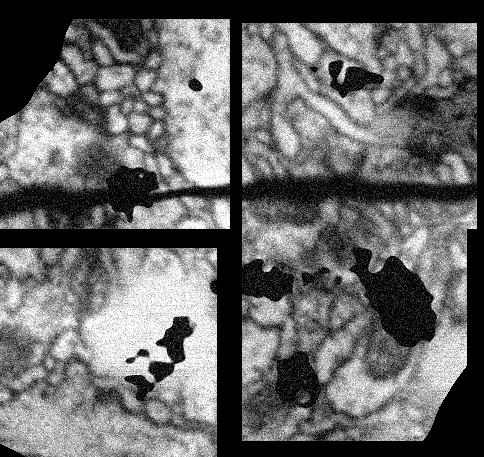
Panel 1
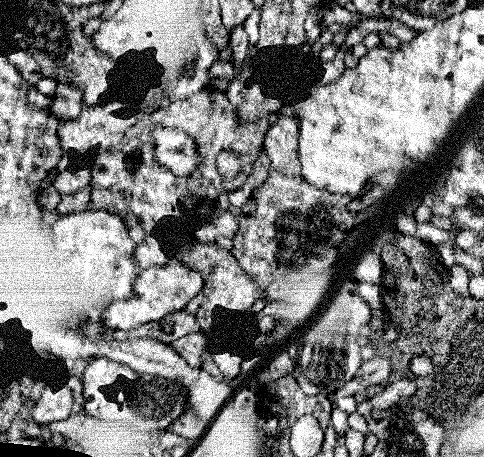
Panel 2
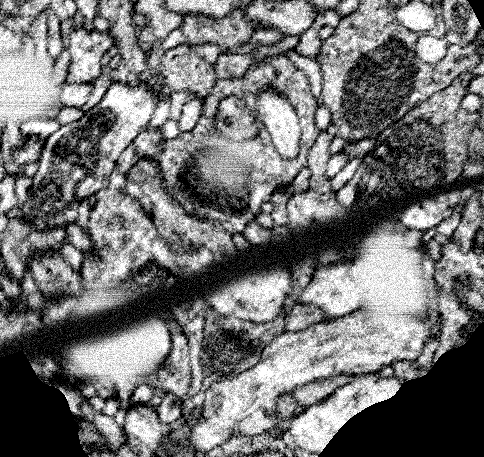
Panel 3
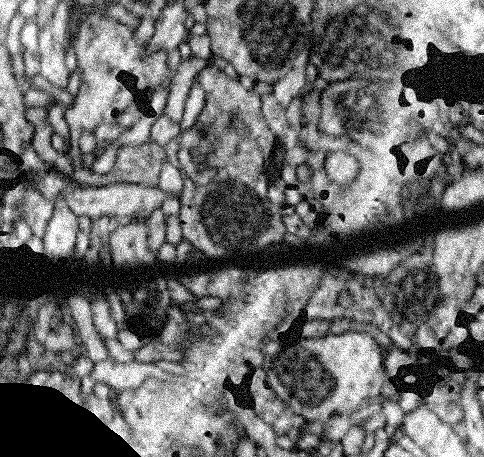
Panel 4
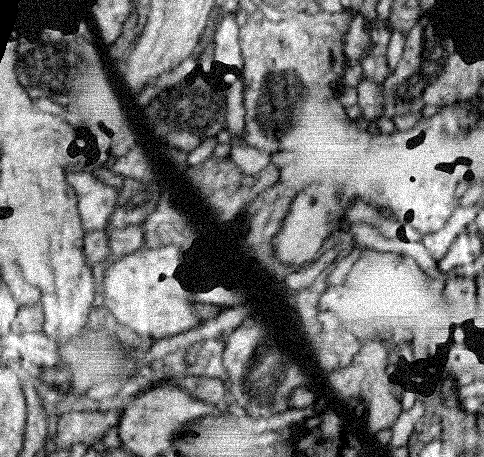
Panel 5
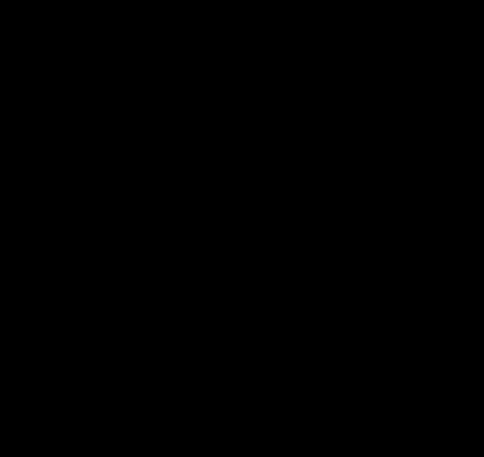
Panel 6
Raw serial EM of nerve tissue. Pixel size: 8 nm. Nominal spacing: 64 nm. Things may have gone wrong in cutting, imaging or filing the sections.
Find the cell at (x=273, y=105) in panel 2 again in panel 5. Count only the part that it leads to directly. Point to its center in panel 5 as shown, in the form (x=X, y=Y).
(x=291, y=67)

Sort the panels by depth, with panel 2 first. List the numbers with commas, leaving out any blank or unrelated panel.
2, 1, 5, 4, 3

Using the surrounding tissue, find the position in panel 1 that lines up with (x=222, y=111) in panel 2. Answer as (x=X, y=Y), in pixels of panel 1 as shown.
(x=146, y=219)

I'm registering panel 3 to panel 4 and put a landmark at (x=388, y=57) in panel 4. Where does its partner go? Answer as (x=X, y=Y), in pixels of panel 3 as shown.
(x=429, y=177)

